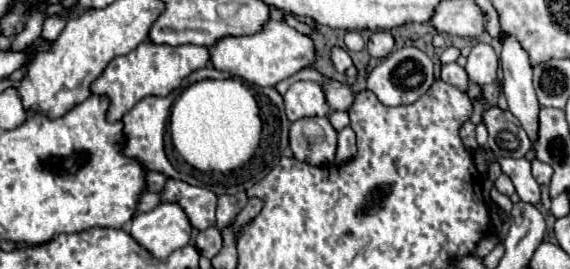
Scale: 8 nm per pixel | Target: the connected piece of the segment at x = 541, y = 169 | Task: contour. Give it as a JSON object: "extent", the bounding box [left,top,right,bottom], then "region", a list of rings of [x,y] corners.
{"extent":[531,158,553,184],"region":[[[537,158],[531,164],[533,164],[533,176],[535,176],[535,180],[539,184],[549,184],[551,182],[551,176],[553,176],[553,168],[549,164],[537,160]]]}

